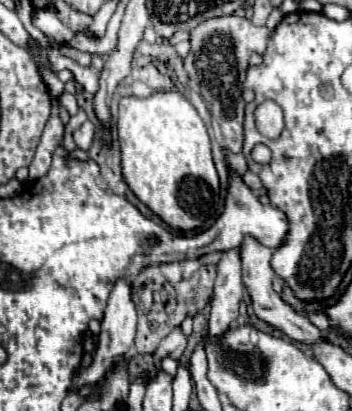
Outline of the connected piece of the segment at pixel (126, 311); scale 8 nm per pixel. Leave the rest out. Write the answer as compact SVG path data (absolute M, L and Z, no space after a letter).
M118 279L110 291L110 299L108 305L104 309L104 319L102 319L102 329L100 329L100 343L98 343L98 351L94 355L94 363L86 369L80 369L78 375L72 379L72 387L82 387L82 385L90 385L96 383L98 379L102 379L106 375L106 371L124 361L126 351L130 349L130 345L134 343L134 333L136 333L136 307L132 301L132 289L128 285L126 279Z

